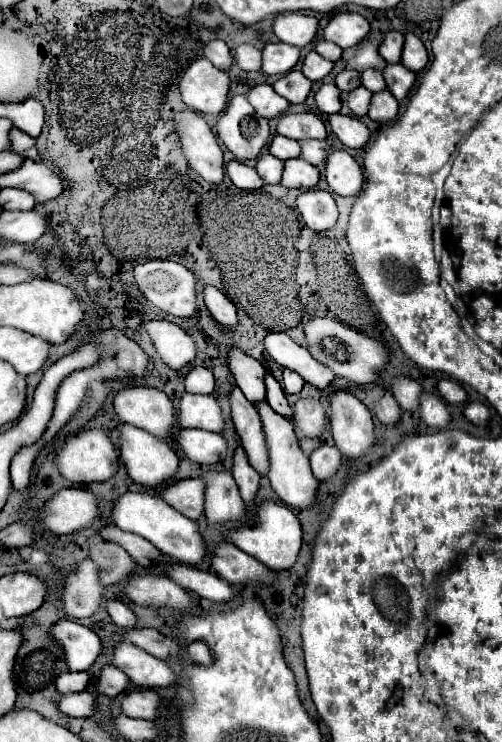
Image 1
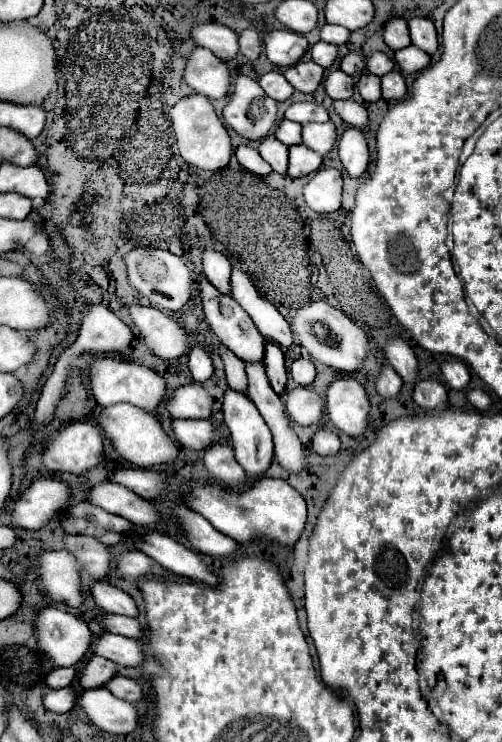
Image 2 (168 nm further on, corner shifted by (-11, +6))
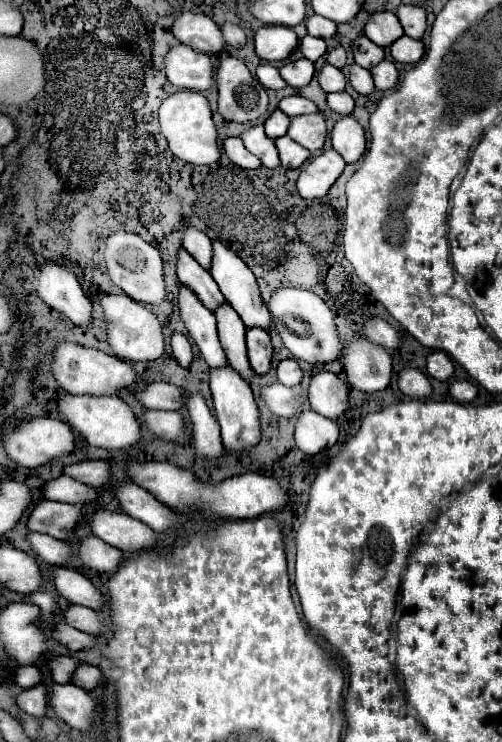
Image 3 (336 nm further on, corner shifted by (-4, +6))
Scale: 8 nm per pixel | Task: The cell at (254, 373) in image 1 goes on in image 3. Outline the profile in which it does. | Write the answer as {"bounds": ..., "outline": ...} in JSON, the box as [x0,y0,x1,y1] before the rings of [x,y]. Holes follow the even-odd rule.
{"bounds":[177,248,225,312],"outline":[[[179,248],[177,252],[177,278],[181,280],[181,284],[189,286],[199,296],[199,300],[213,312],[225,300],[211,274],[199,262],[195,262],[185,248]]]}

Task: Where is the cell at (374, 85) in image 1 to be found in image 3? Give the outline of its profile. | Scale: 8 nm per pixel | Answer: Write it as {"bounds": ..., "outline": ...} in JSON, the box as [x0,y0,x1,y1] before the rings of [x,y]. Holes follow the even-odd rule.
{"bounds":[353,36,385,68],"outline":[[[361,36],[361,38],[357,38],[353,42],[353,58],[355,58],[355,62],[359,66],[373,68],[373,66],[377,66],[385,58],[385,52],[383,52],[383,48],[373,44],[369,38]]]}

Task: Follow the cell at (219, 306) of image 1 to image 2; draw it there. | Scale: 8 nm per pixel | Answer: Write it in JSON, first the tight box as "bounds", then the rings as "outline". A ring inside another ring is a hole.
{"bounds":[202,250,232,296],"outline":[[[206,250],[202,264],[204,264],[204,274],[206,274],[208,282],[212,282],[212,286],[220,288],[222,294],[230,296],[232,268],[230,268],[230,262],[226,260],[226,256],[220,252],[214,252],[214,250]]]}

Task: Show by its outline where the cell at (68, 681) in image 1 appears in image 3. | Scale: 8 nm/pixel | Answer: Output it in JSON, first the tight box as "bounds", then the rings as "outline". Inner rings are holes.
{"bounds":[15,666,41,688],"outline":[[[19,666],[15,674],[15,682],[21,688],[31,688],[41,682],[41,672],[37,666]]]}

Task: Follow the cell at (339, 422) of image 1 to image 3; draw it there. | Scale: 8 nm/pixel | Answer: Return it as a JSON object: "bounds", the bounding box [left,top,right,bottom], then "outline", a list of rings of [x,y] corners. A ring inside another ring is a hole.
{"bounds":[309,372,347,418],"outline":[[[317,372],[309,382],[311,408],[327,418],[339,418],[347,410],[347,384],[333,372]]]}

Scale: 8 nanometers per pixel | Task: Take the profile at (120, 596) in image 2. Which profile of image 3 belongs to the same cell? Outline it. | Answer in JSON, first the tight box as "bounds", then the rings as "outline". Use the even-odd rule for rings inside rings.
{"bounds":[51,566,103,610],"outline":[[[53,566],[51,576],[53,576],[55,590],[71,604],[81,604],[81,606],[87,606],[93,610],[99,610],[103,606],[99,590],[83,574],[75,572],[71,568]]]}

